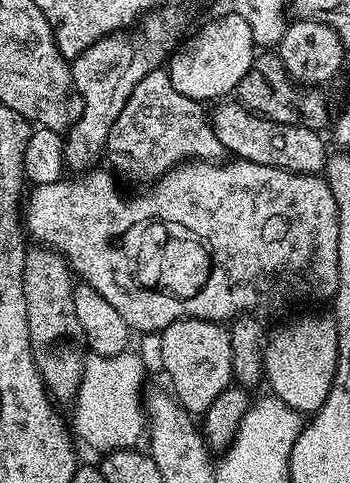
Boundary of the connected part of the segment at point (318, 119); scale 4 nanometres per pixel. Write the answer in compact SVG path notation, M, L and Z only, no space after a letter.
M262 50L255 55L252 66L244 78L240 78L236 89L237 103L242 104L250 112L257 116L263 116L269 120L275 120L281 124L291 123L290 104L298 111L297 119L306 128L322 130L322 127L329 125L332 120L331 113L326 113L326 108L322 105L323 89L318 86L298 86L292 83L290 76L284 70L282 60L277 51Z

